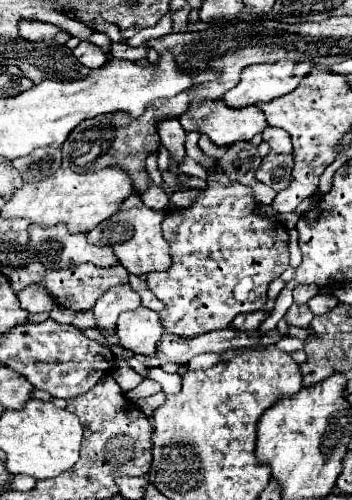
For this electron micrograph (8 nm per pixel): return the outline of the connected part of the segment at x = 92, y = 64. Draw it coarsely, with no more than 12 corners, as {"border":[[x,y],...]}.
{"border":[[80,42],[72,52],[86,68],[102,68],[108,60],[98,46]]}

